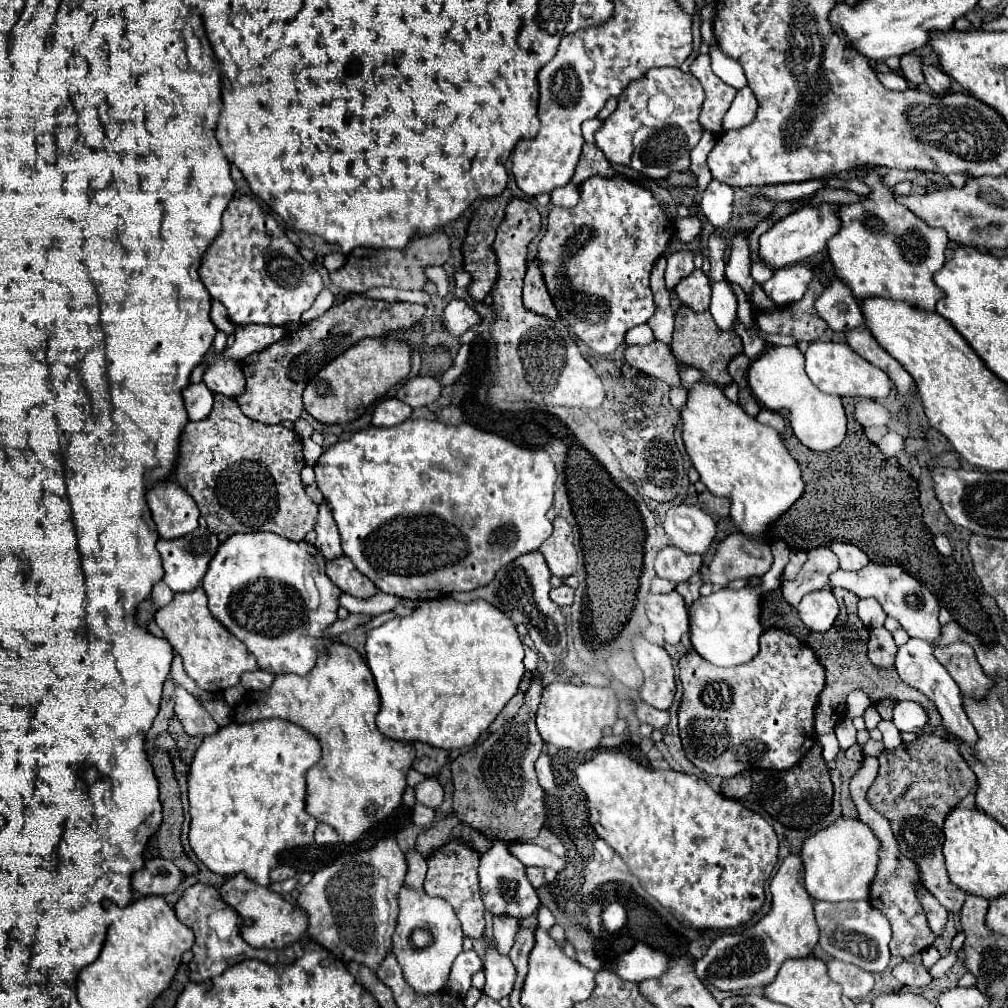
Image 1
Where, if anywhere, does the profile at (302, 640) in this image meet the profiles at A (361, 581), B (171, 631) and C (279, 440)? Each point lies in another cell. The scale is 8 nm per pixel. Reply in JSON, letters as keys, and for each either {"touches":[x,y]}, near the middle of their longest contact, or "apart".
{"A":{"touches":[331,579]},"B":{"touches":[228,629]},"C":{"touches":[263,531]}}

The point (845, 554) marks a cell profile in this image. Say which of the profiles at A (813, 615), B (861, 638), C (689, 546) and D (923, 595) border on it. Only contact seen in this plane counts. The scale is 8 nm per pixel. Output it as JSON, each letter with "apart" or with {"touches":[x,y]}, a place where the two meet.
{"A":"apart","B":"apart","C":"apart","D":{"touches":[854,570]}}

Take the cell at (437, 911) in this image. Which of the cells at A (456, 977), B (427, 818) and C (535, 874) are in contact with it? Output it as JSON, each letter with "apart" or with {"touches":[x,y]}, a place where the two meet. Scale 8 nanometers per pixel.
{"A":{"touches":[450,970]},"B":"apart","C":"apart"}

